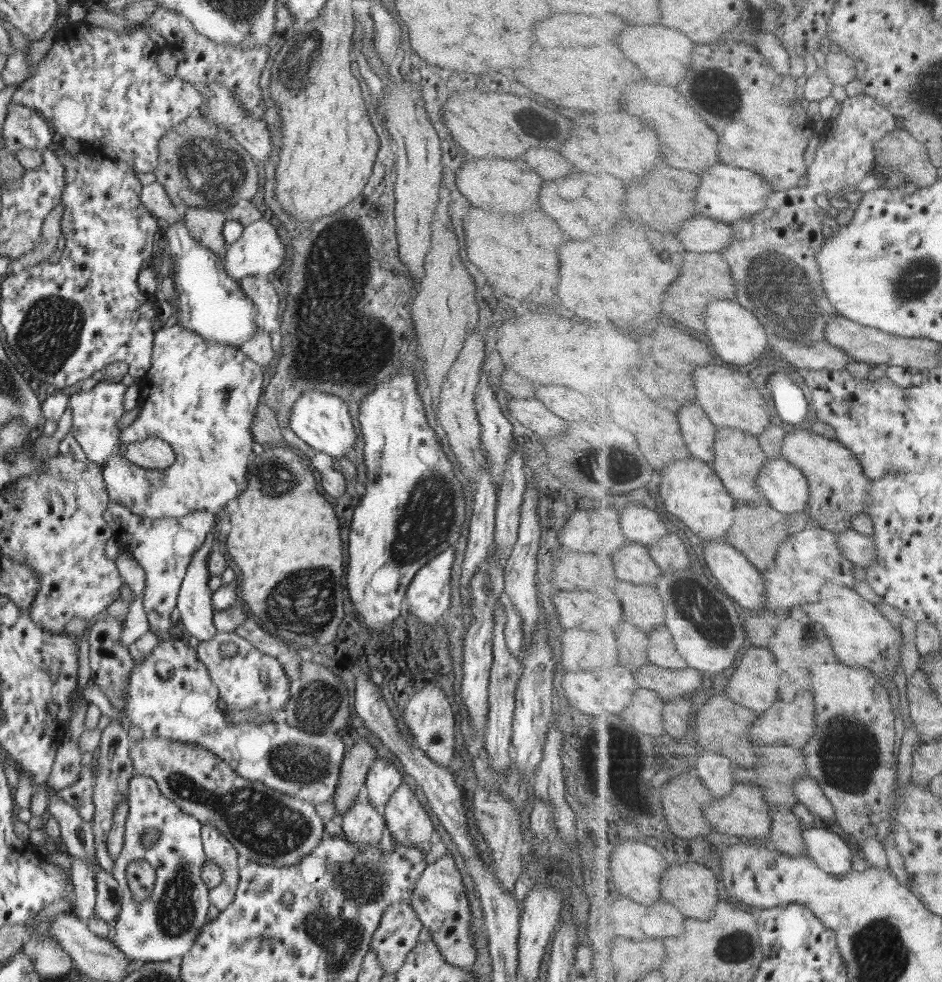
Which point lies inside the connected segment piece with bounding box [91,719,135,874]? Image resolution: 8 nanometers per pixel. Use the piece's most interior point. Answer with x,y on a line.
114,768

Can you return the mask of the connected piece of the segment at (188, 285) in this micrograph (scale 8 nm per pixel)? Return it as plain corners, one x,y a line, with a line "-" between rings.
181,220
166,226
165,240
173,260
173,284
181,305
177,324
197,332
206,340
239,347
248,342
257,331
257,310
253,300
241,289
239,282
228,276
223,260
209,248
196,242

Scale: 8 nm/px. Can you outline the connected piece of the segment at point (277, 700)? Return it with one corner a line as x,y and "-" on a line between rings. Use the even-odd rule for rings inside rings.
217,631
214,638
200,641
195,650
200,662
206,665
211,681
218,689
219,697
226,702
227,710
252,709
258,716
267,717
282,708
290,699
290,680
276,657
260,652
251,642
235,632
-
224,642
234,642
238,646
237,654
232,658
222,656
220,645

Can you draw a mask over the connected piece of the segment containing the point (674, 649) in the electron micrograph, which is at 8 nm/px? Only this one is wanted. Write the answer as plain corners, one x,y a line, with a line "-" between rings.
661,624
650,636
652,639
650,658
653,664
672,669
684,669
691,666
682,655
668,624

